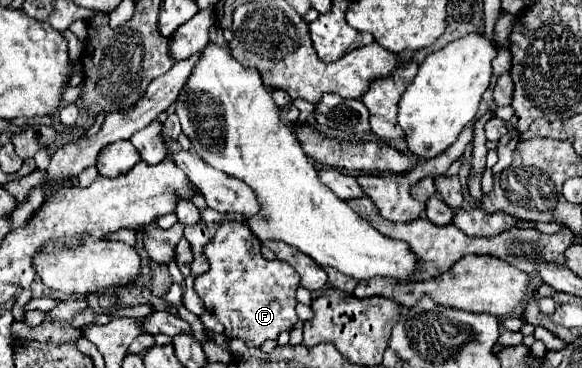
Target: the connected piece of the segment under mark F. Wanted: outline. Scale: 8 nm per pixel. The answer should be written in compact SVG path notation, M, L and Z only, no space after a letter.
M224 222L204 248L204 256L210 264L208 272L194 280L194 290L206 304L206 310L216 314L224 324L224 334L228 338L240 338L254 348L266 340L276 340L280 332L292 330L298 324L294 312L296 288L300 284L298 272L282 260L264 260L260 246L260 240L244 222Z

